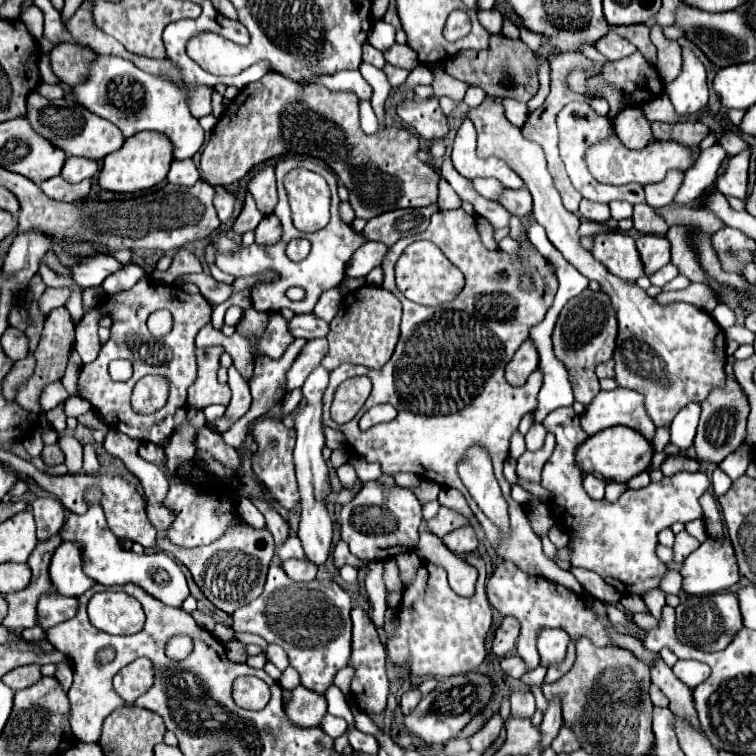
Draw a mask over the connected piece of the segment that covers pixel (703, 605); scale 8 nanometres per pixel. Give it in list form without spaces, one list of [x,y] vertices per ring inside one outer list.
[[[718,592],[706,596],[684,596],[676,606],[676,636],[682,644],[692,644],[704,652],[724,650],[736,630],[742,628],[742,614],[738,608],[738,596],[734,592]]]

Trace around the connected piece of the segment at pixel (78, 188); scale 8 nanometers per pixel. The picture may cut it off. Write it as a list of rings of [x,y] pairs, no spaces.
[[[54,176],[46,182],[40,184],[40,190],[52,198],[52,200],[60,200],[60,202],[80,202],[88,196],[90,192],[90,186],[92,186],[92,180],[84,180],[84,182],[78,182],[78,184],[70,184],[66,182],[62,176]]]

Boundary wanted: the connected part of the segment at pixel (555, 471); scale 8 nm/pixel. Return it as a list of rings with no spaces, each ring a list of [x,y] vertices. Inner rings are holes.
[[[574,408],[552,410],[544,418],[544,428],[556,436],[556,448],[552,458],[544,464],[542,486],[554,494],[550,510],[558,524],[578,532],[570,544],[572,566],[580,566],[600,574],[620,594],[644,594],[658,588],[666,564],[656,556],[658,532],[674,522],[690,522],[702,518],[698,498],[710,488],[710,480],[704,472],[676,472],[674,476],[652,482],[640,490],[626,490],[614,504],[604,500],[596,502],[588,498],[582,488],[582,472],[576,466],[574,450],[588,438],[580,428],[580,416]]]

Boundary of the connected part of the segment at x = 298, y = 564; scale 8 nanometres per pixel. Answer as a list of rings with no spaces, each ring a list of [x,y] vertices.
[[[286,560],[286,562],[282,562],[282,568],[292,580],[298,580],[298,582],[314,580],[316,570],[318,570],[316,564],[308,562],[308,560]]]

